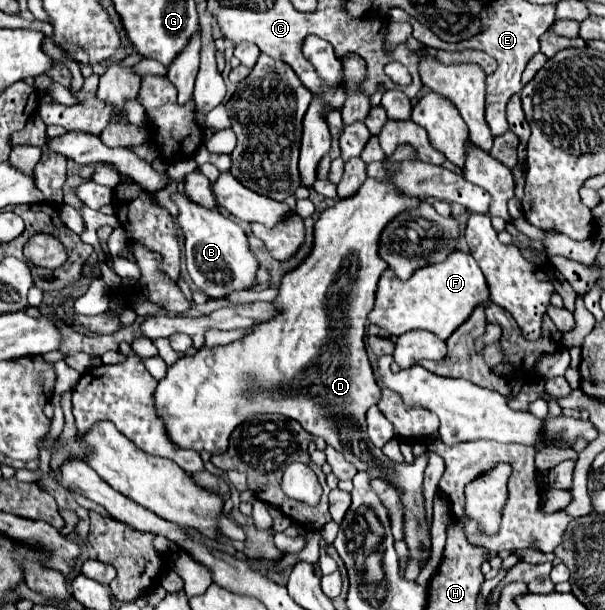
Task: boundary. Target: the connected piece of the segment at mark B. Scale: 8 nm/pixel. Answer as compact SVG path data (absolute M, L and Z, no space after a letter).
M177 192L173 200L179 206L179 226L185 232L187 270L191 274L191 280L197 284L197 288L215 300L223 300L231 292L237 292L237 290L253 288L257 284L259 262L253 250L249 248L243 228L231 218L225 218L223 214L219 214L217 208L205 210L193 204L181 192Z

